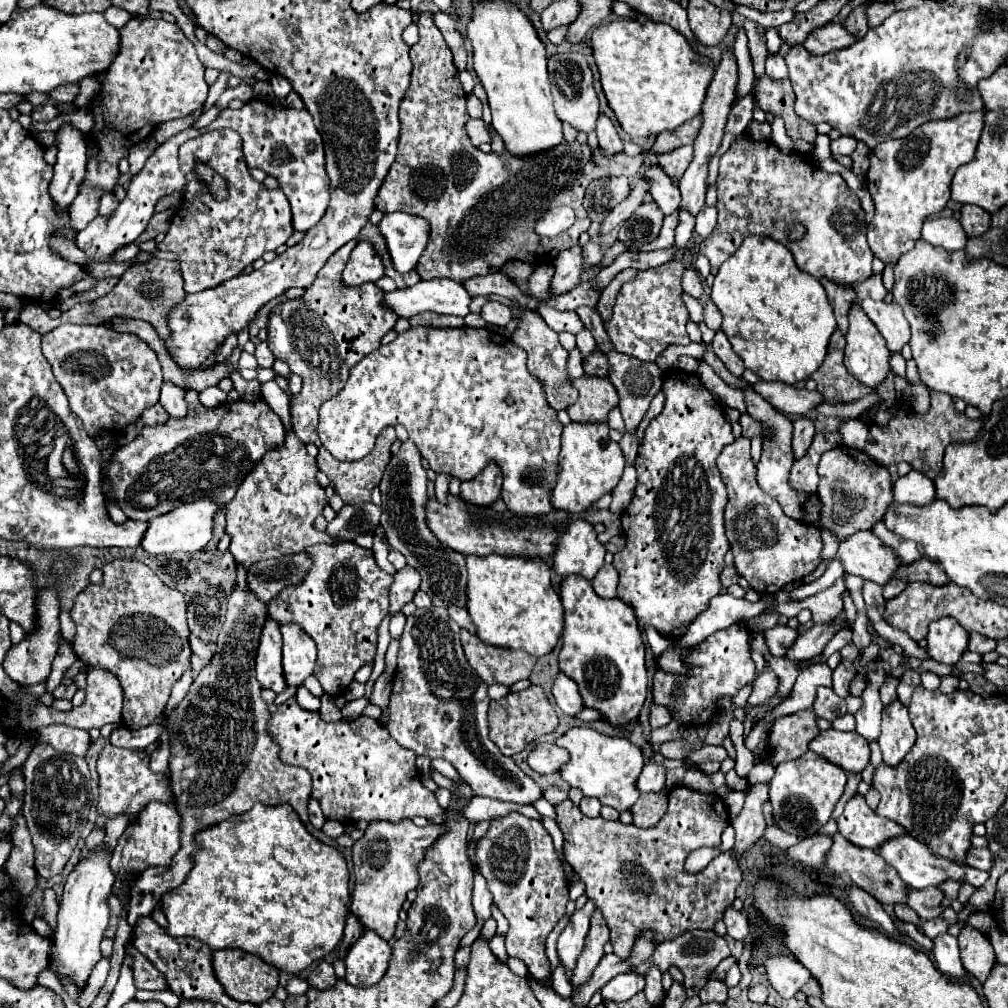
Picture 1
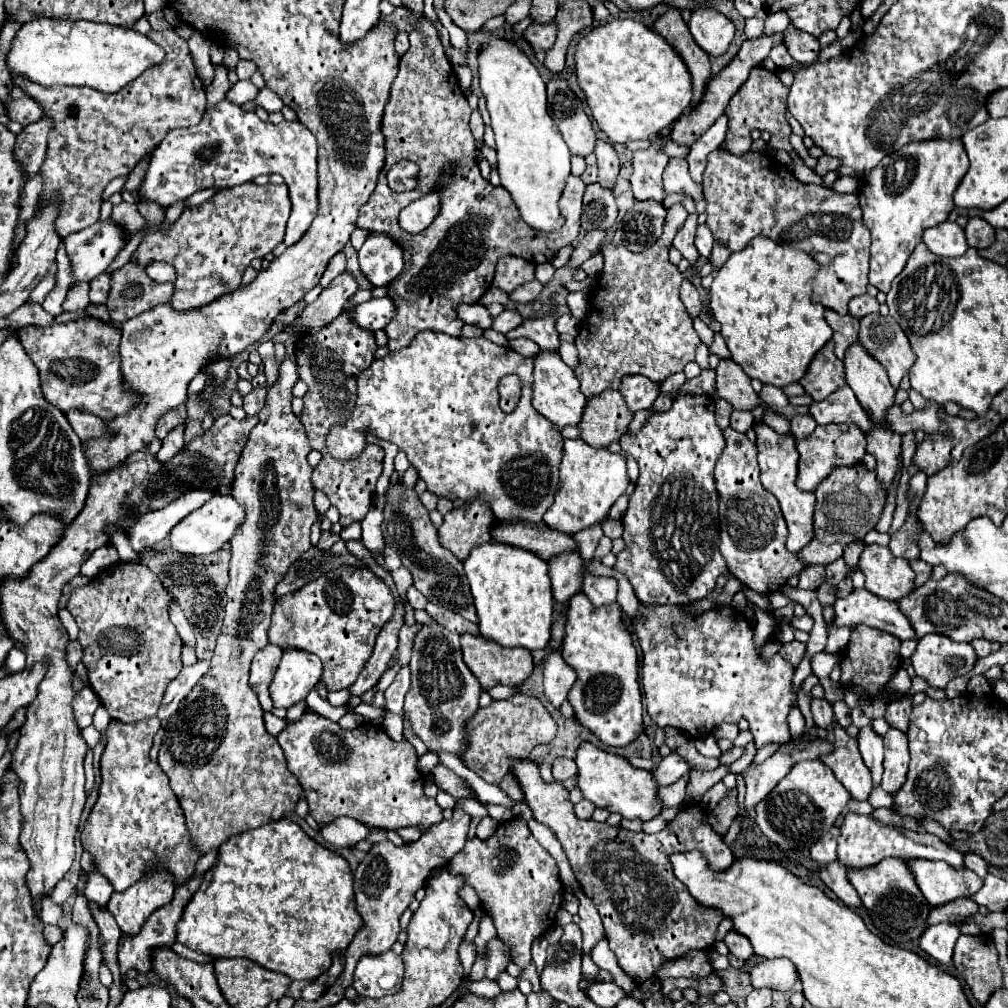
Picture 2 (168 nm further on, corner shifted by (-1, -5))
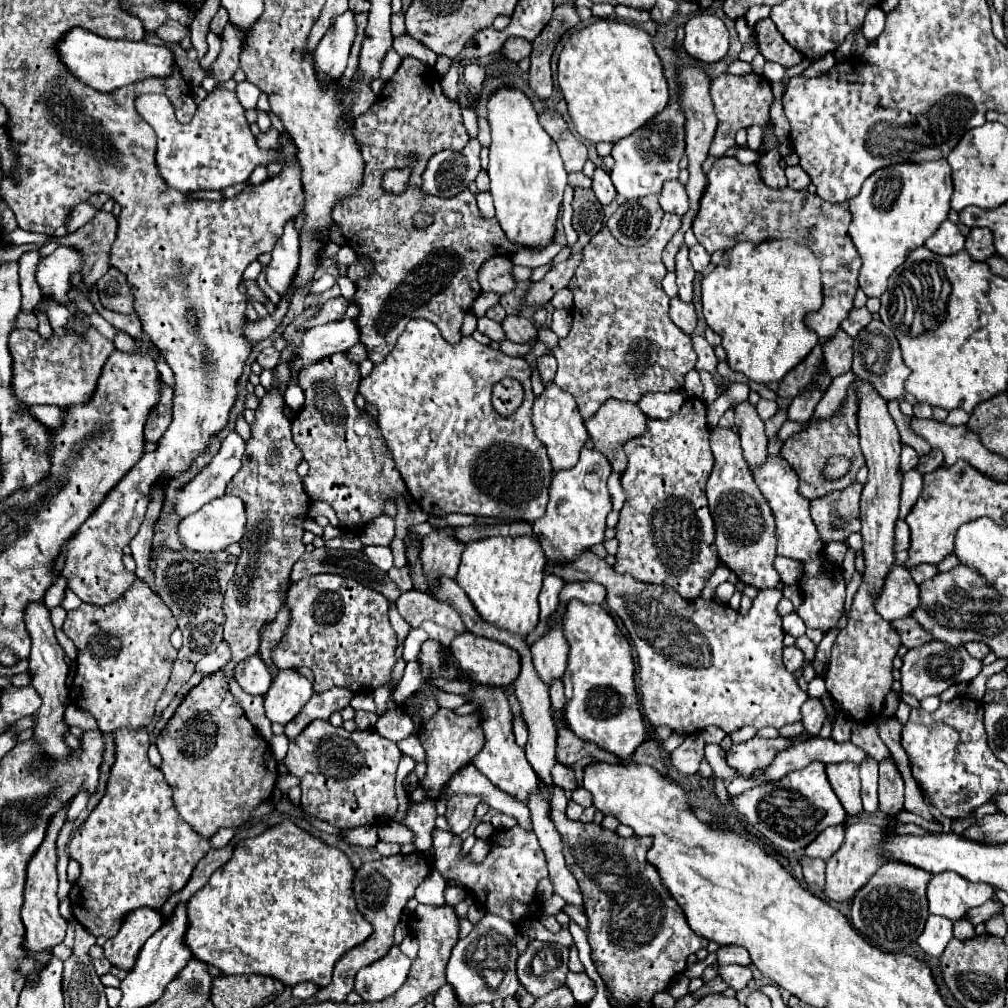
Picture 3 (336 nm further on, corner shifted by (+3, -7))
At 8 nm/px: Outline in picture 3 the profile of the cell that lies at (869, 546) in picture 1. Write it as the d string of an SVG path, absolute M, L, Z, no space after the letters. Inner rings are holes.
M893 565L881 597L875 601L877 613L885 621L895 621L901 617L909 617L913 609L919 605L919 585L913 583L913 577L903 565Z

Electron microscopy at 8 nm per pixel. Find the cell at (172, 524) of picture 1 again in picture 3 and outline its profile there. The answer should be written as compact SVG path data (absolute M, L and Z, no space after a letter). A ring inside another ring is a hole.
M223 495L209 501L197 513L185 517L179 525L179 537L185 549L189 551L221 551L231 543L239 543L245 537L245 505L239 497Z

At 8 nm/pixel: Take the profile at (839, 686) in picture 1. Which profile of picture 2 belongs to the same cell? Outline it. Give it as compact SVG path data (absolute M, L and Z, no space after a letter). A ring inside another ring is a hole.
M835 701L833 703L833 709L835 709L835 719L841 727L847 727L851 725L851 717L849 717L849 707L845 705L845 701Z

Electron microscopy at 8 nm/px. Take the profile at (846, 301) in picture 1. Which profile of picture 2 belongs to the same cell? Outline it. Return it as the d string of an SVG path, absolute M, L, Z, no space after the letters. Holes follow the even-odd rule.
M833 309L825 311L825 319L829 321L831 329L833 329L833 341L835 341L835 355L839 359L843 359L843 353L849 345L853 345L859 337L859 319L857 317L841 317L837 313L833 313Z

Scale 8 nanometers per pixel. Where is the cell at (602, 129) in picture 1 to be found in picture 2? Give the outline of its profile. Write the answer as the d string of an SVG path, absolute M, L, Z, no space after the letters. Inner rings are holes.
M597 141L595 155L597 155L597 167L599 167L597 183L603 185L603 187L613 189L615 187L615 177L617 177L617 173L621 169L621 161L619 161L617 151L613 149L611 143Z

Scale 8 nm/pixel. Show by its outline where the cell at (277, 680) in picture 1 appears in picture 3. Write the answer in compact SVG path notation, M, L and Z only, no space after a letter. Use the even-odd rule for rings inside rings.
M251 655L249 659L237 663L233 677L249 695L265 695L271 687L271 675L259 655Z

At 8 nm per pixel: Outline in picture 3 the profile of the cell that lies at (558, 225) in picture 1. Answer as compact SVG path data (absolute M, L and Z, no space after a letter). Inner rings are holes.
M501 89L495 95L491 95L487 103L489 113L489 125L491 125L491 149L489 149L489 179L491 179L491 195L495 201L495 217L505 231L505 237L519 247L525 249L545 249L549 243L553 243L555 235L555 221L559 215L559 205L563 199L563 189L567 187L567 173L561 163L561 155L557 151L557 145L545 129L537 121L537 113L533 109L533 103L517 89Z

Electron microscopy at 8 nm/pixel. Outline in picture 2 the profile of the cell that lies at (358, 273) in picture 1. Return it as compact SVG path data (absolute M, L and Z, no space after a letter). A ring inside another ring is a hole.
M345 271L337 279L331 281L327 289L319 295L319 299L303 309L303 313L289 325L285 331L273 337L273 343L283 343L287 347L287 357L279 365L279 381L269 389L267 403L259 411L261 423L251 431L249 441L237 461L235 481L233 481L233 499L243 505L245 521L241 529L231 539L231 565L229 565L229 583L227 583L227 607L223 627L217 639L217 647L211 659L211 669L197 681L193 691L179 703L177 713L167 721L163 743L159 749L159 765L169 777L171 789L175 791L181 809L187 819L187 829L191 835L193 849L201 855L219 849L231 835L255 829L265 825L271 817L283 819L285 813L293 813L303 787L289 773L283 749L277 739L267 733L263 725L263 709L257 701L257 693L249 687L249 667L259 649L263 649L267 641L267 631L271 625L271 611L275 605L273 589L283 573L289 569L293 561L297 561L311 547L311 525L317 519L317 509L313 505L313 483L311 483L311 467L307 463L307 453L311 451L309 439L301 421L291 411L291 389L297 383L297 365L293 357L293 345L301 331L313 331L329 325L345 307L345 303L359 291L359 283L353 273Z

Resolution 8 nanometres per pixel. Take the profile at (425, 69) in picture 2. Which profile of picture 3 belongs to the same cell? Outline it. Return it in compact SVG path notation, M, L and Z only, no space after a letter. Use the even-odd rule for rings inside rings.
M413 57L403 59L401 67L399 67L399 69L395 71L395 75L385 83L385 89L383 89L383 93L379 95L379 99L373 103L373 107L369 107L369 111L365 111L365 115L359 115L359 117L355 119L355 123L353 123L353 135L355 135L359 147L361 147L361 155L363 155L363 161L365 161L363 185L361 185L353 195L345 197L339 205L333 207L333 219L335 219L335 223L339 223L339 227L343 229L345 241L349 243L349 247L357 253L357 257L371 259L371 263L373 263L373 273L367 275L365 279L359 279L359 281L355 283L355 285L357 285L357 291L355 291L355 295L353 295L353 299L351 299L351 303L355 303L355 305L359 307L359 315L355 317L355 323L357 323L357 329L359 329L359 335L361 335L361 341L359 341L359 343L365 345L367 357L373 361L373 365L379 365L379 363L391 353L391 349L393 349L395 343L397 343L397 337L405 331L405 325L407 325L411 319L415 319L415 317L423 317L423 319L429 319L431 323L435 323L447 343L451 343L451 345L459 343L459 341L461 341L459 329L461 329L463 317L465 317L465 313L469 311L469 307L473 305L473 301L477 299L477 295L481 293L479 283L477 283L477 271L479 271L479 267L483 265L483 261L487 261L487 259L493 257L493 255L513 255L517 249L521 249L521 247L513 245L513 243L505 237L505 233L503 233L503 229L499 227L499 223L497 223L495 217L493 217L493 219L485 219L485 217L479 213L477 201L475 201L475 197L473 197L469 191L463 191L461 195L457 195L457 197L453 197L453 199L439 199L439 197L425 195L425 193L421 191L421 175L423 175L425 165L427 165L427 161L431 159L431 155L435 155L435 153L439 153L439 151L443 151L443 149L452 149L453 151L459 152L469 141L469 135L467 135L467 131L465 131L465 127L463 127L463 119L461 119L461 107L459 107L457 103L451 103L451 101L443 95L443 89L441 89L439 83L441 83L441 77L435 73L435 69L423 65L421 61L417 61L417 59L413 59ZM407 165L411 165L411 175L409 175L407 189L405 189L401 195L387 193L387 191L381 187L383 175L385 175L389 169L399 169L399 167L407 167ZM415 213L429 213L429 215L433 217L433 223L431 223L427 229L415 229L413 223L411 223L411 217L413 217Z

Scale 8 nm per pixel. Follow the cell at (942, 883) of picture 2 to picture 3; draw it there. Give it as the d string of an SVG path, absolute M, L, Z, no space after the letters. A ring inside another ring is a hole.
M957 873L933 875L927 887L929 913L959 921L969 909L983 905L993 895L993 887L985 883L971 883Z

